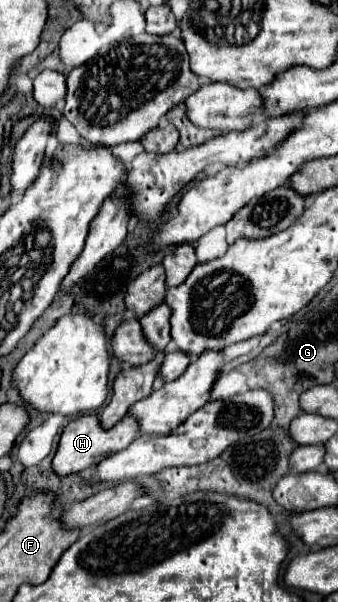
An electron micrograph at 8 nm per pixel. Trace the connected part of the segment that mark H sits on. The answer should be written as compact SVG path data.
M92 414L78 416L78 418L70 420L62 432L62 438L60 438L58 450L54 454L54 462L52 462L54 472L60 476L66 476L66 474L82 472L90 466L96 466L104 458L104 454L116 454L118 450L124 450L126 446L130 446L130 442L134 438L138 438L138 434L140 434L138 432L138 420L130 414L126 418L122 418L112 428L102 428L98 416L92 416Z

